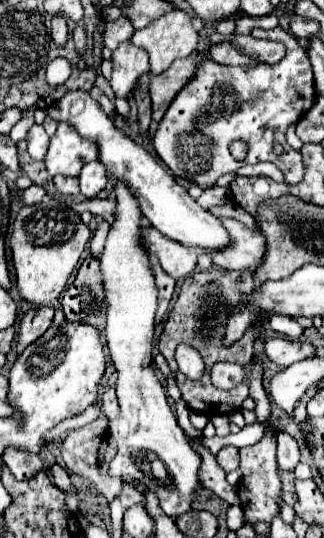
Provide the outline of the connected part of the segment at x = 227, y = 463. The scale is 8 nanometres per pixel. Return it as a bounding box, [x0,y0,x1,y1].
[217,446,239,472]

